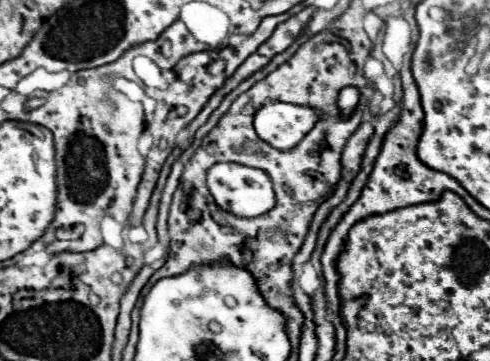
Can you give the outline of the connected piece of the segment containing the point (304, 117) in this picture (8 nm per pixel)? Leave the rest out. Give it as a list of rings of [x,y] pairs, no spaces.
[[[269,102],[255,114],[255,132],[261,140],[277,150],[295,148],[301,138],[313,128],[317,120],[315,110],[285,102]]]

